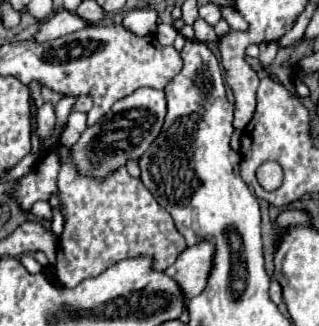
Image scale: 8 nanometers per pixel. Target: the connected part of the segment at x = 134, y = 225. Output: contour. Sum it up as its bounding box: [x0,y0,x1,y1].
[55,157,187,287]

